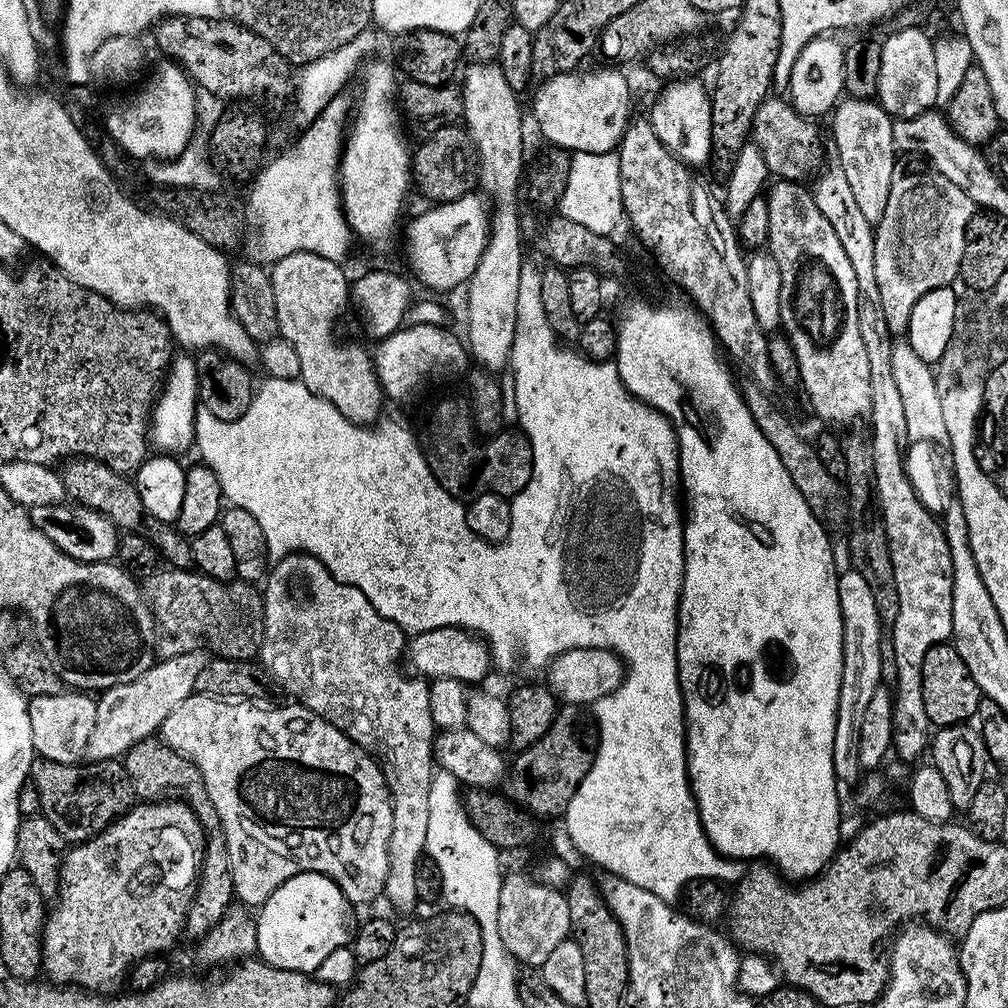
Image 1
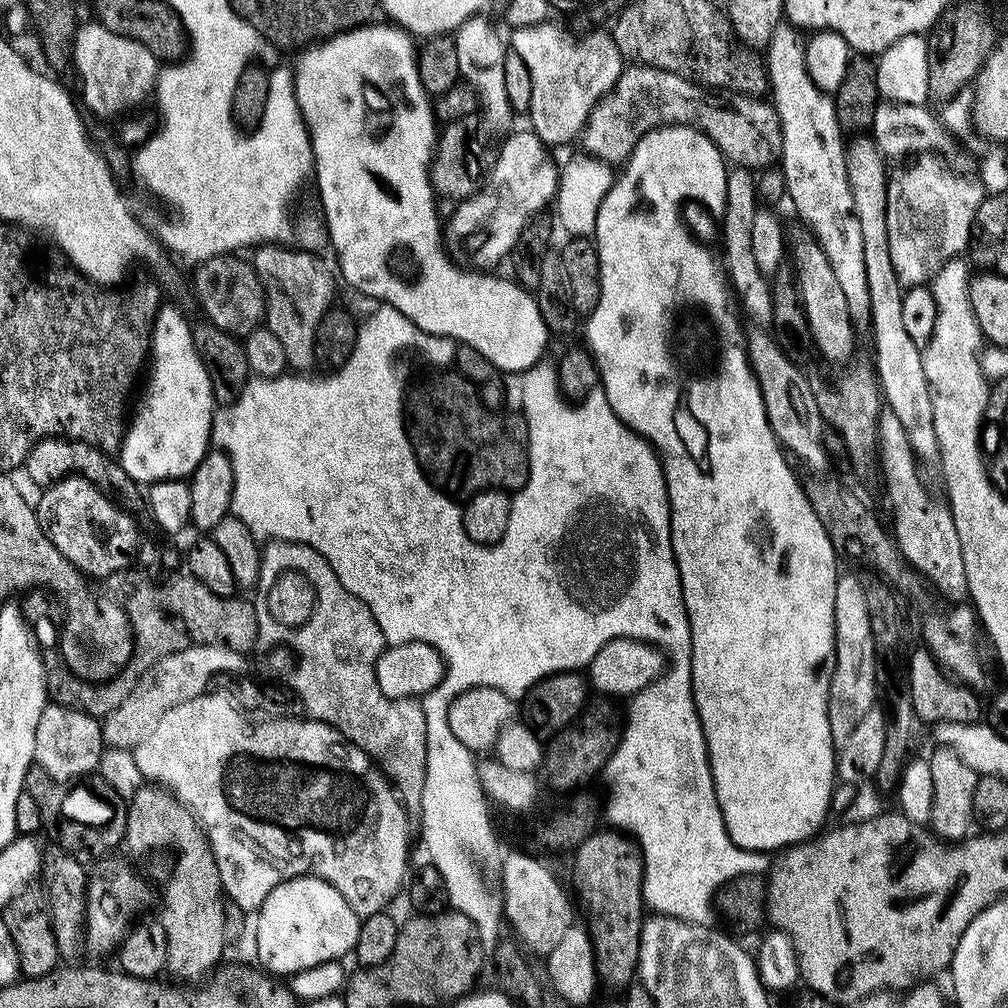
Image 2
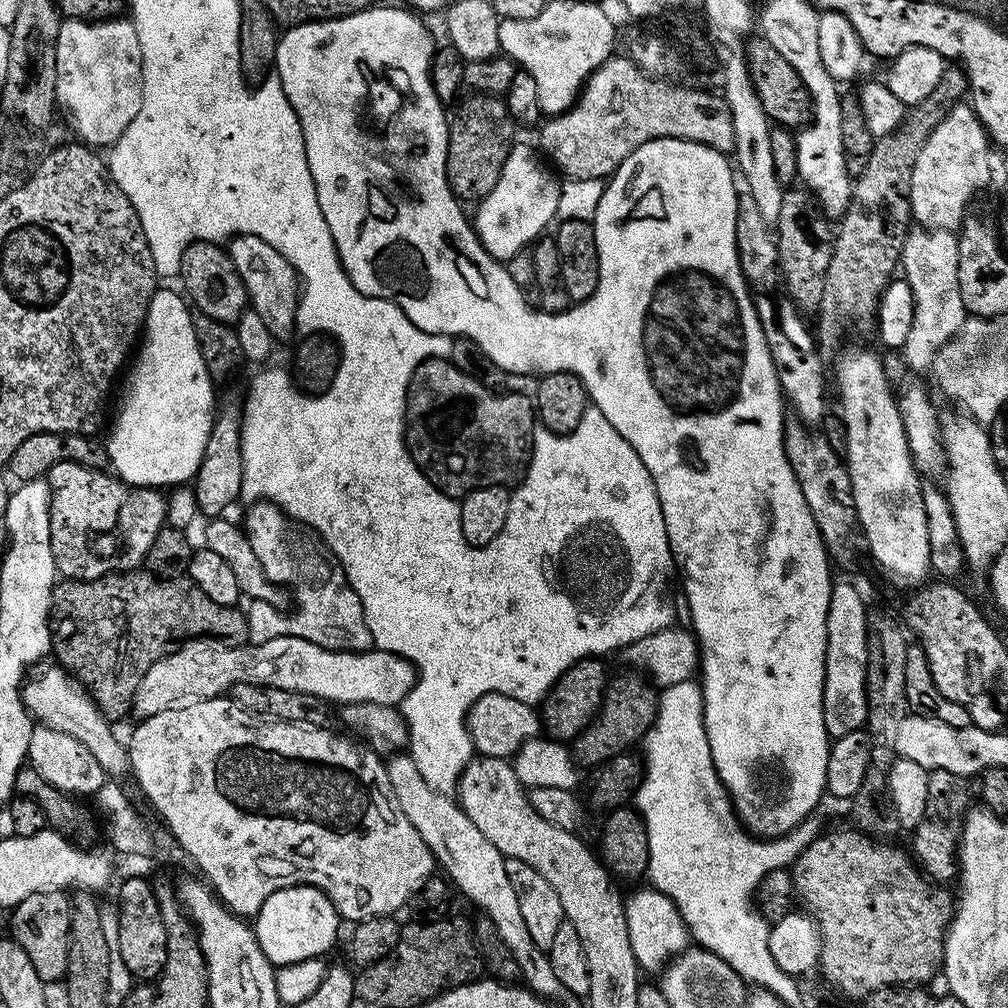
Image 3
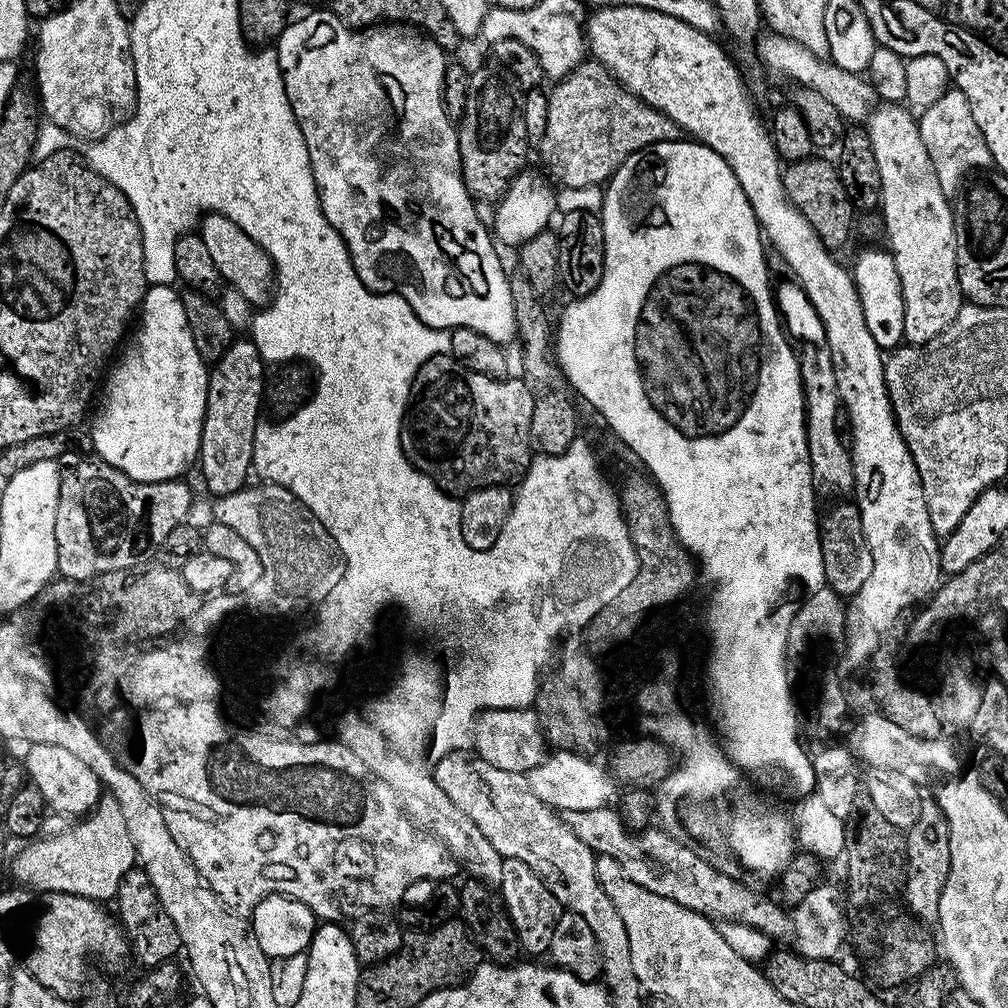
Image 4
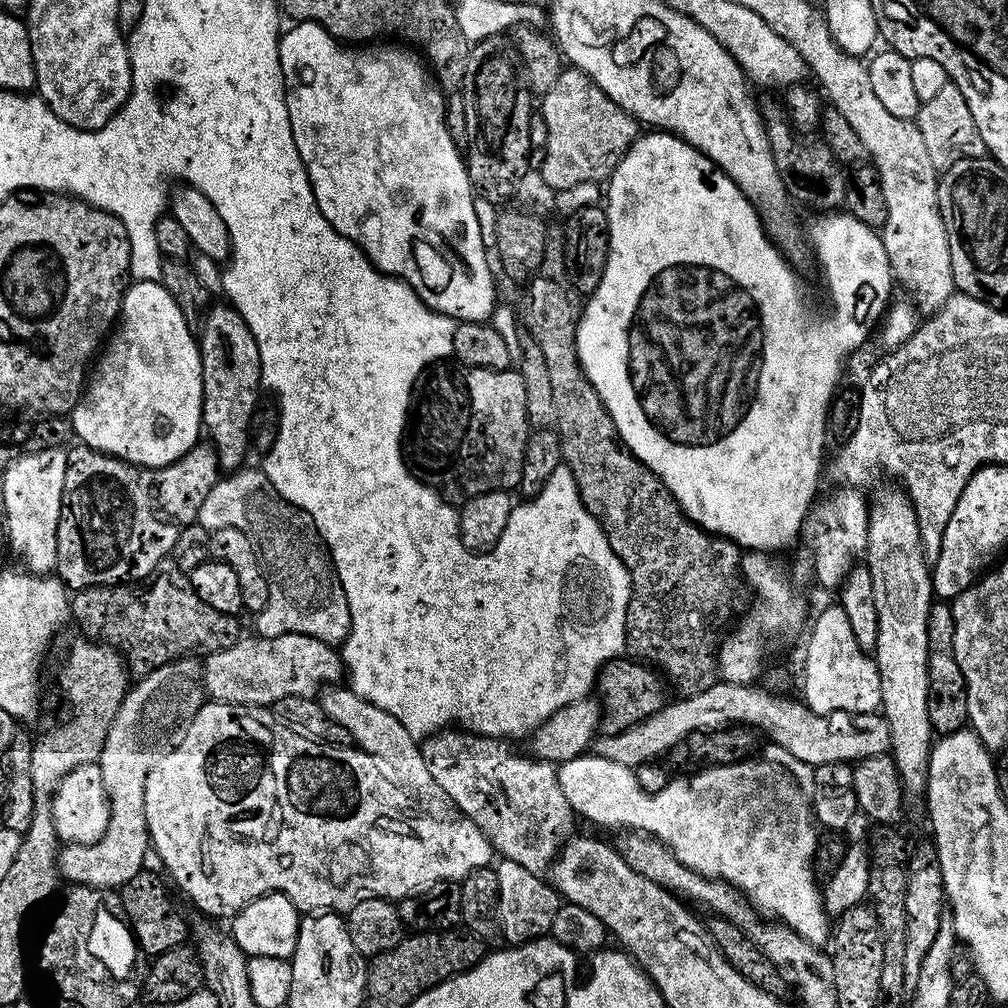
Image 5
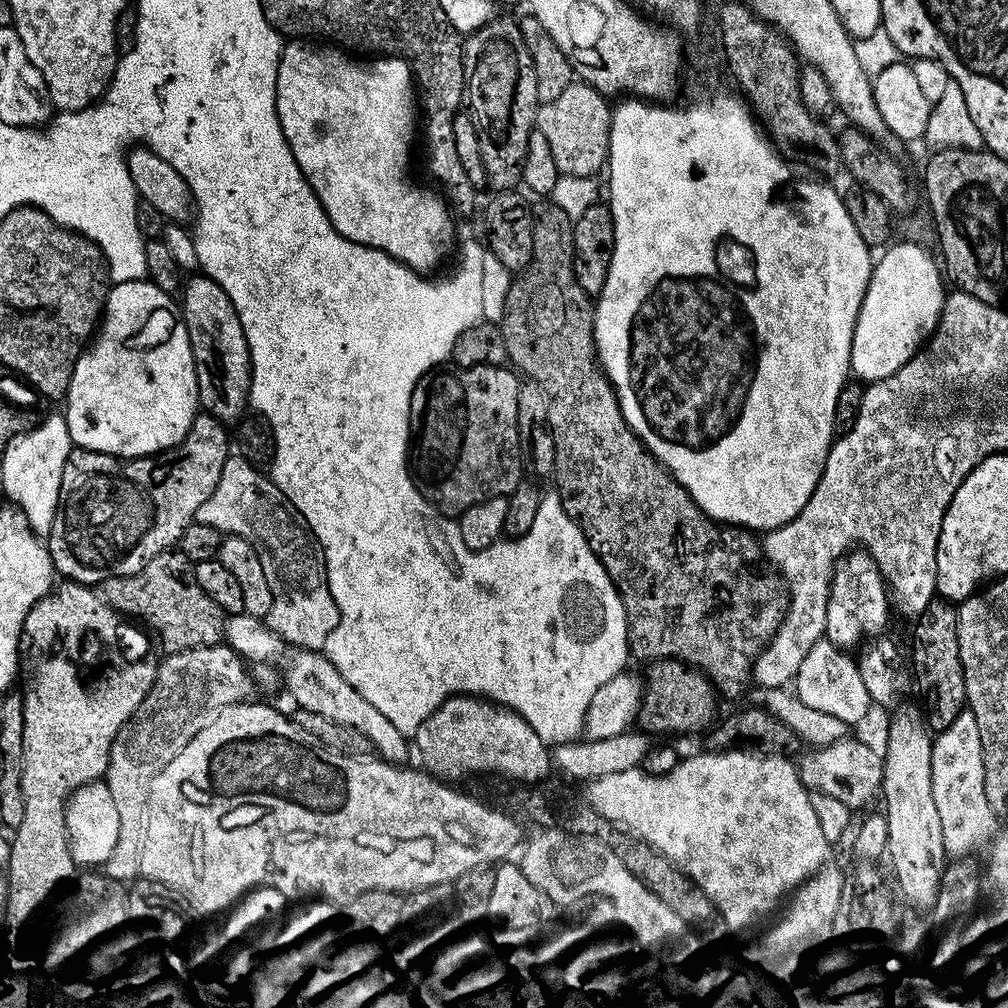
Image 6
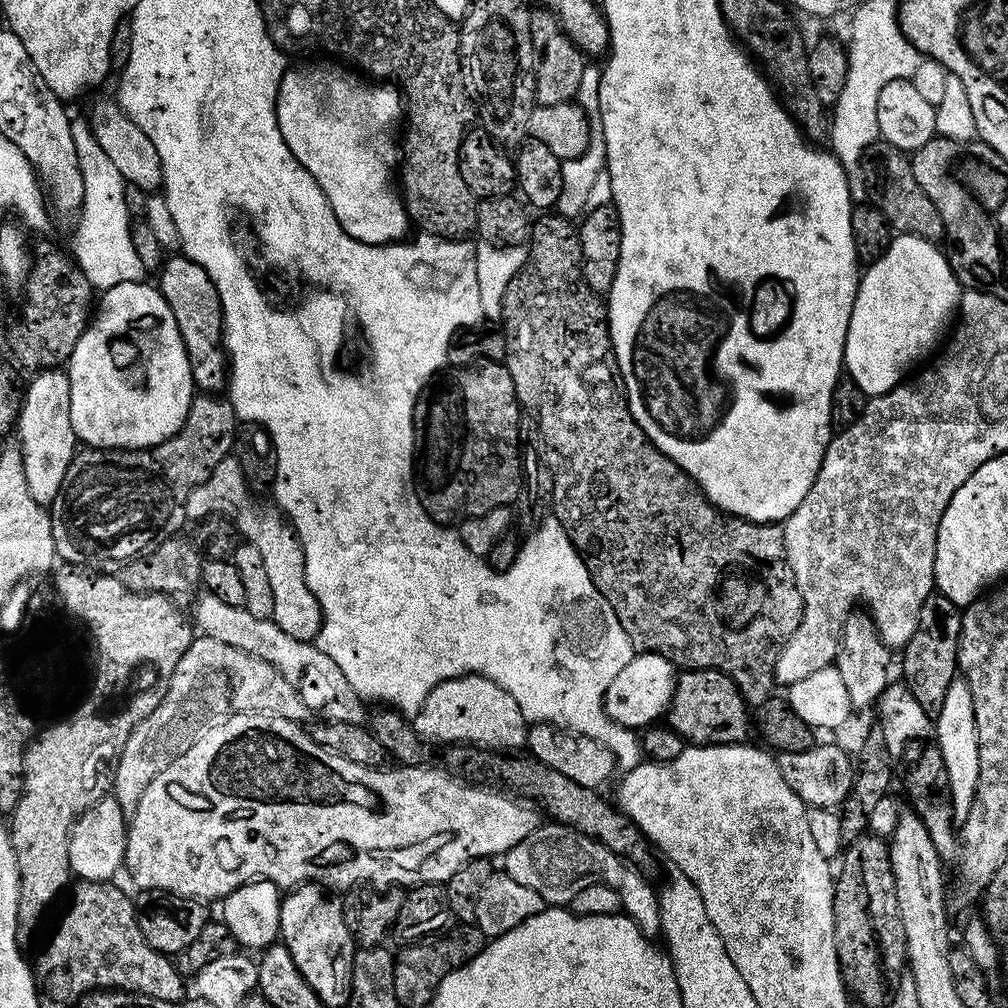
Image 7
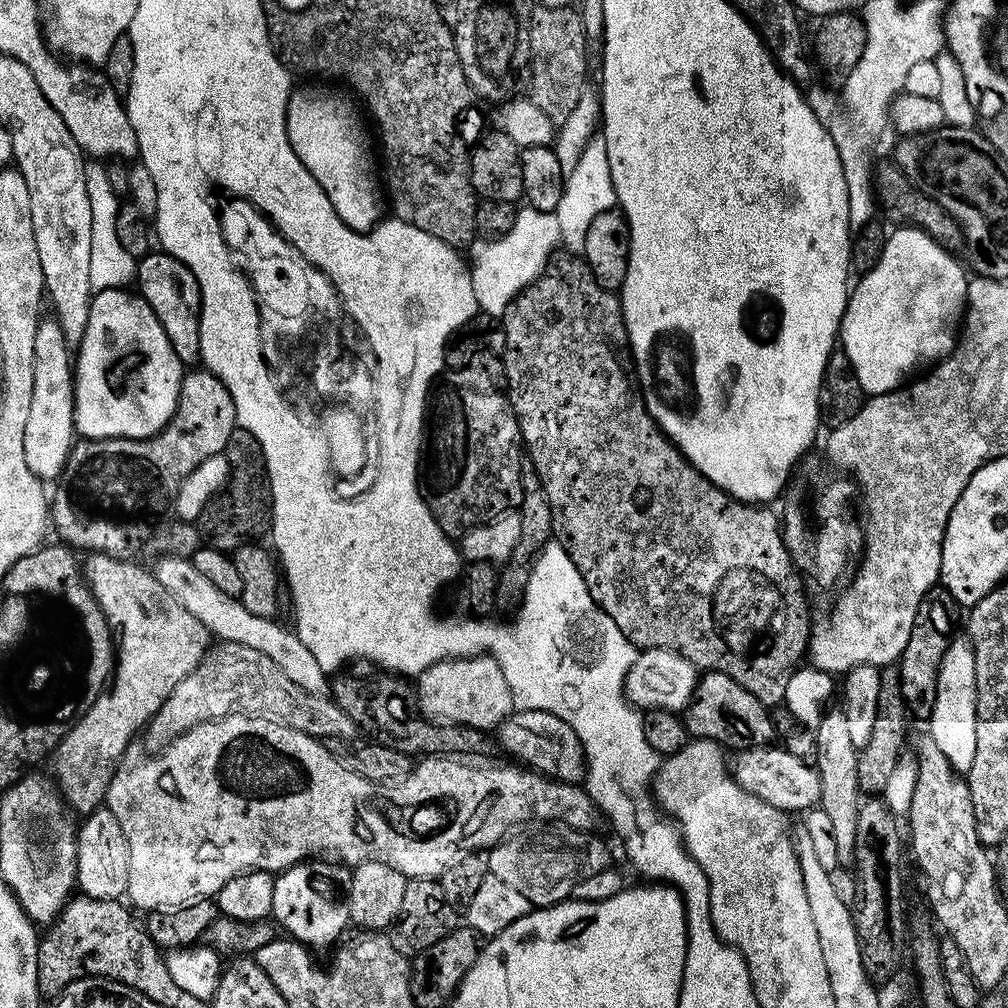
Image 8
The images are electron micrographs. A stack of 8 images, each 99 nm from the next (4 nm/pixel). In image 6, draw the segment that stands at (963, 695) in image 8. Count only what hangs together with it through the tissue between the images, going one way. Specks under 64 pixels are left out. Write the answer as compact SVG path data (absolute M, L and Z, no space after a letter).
M963 711L932 741L934 806L942 821L942 842L949 857L971 856L996 832L998 812L986 800L983 786L982 738L974 714Z

